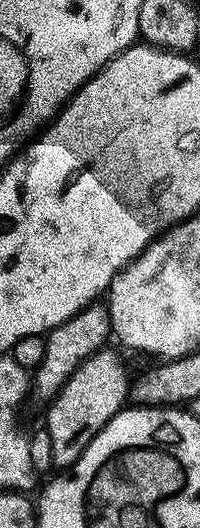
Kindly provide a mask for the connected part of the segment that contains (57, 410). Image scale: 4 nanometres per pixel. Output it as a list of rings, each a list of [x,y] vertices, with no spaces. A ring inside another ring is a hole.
[[[111,347],[98,349],[91,357],[85,359],[77,367],[69,379],[61,387],[61,391],[56,397],[52,397],[47,409],[47,422],[45,422],[46,431],[49,433],[50,446],[52,448],[52,463],[56,470],[66,471],[71,468],[77,459],[81,459],[81,451],[89,447],[89,443],[113,419],[119,414],[119,410],[124,408],[128,402],[129,378],[127,379],[127,369],[123,366],[123,361],[117,354],[111,350]]]

